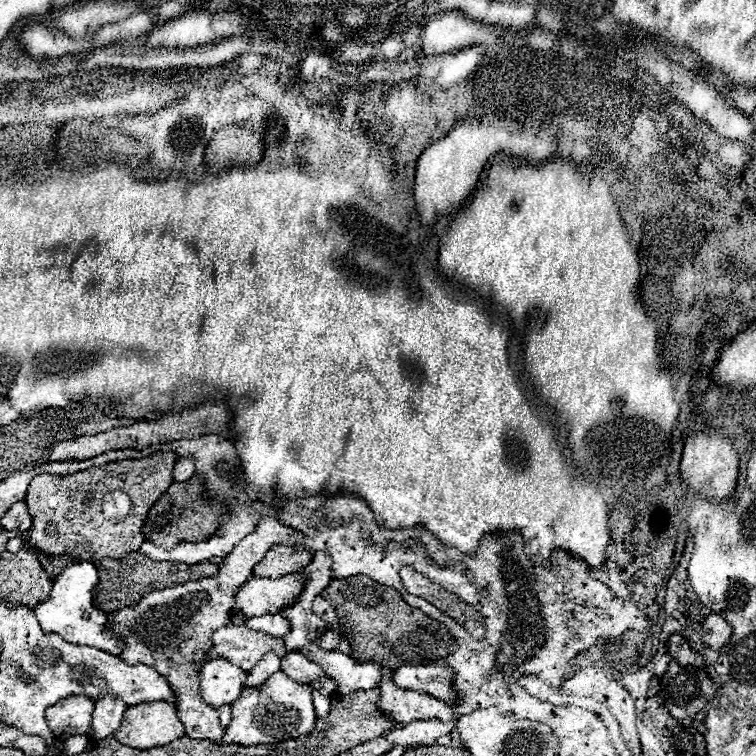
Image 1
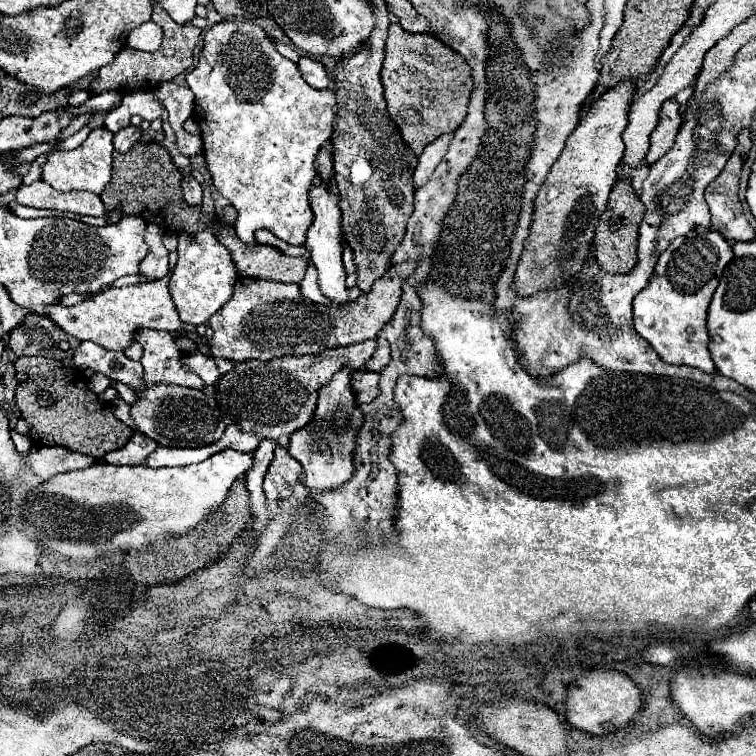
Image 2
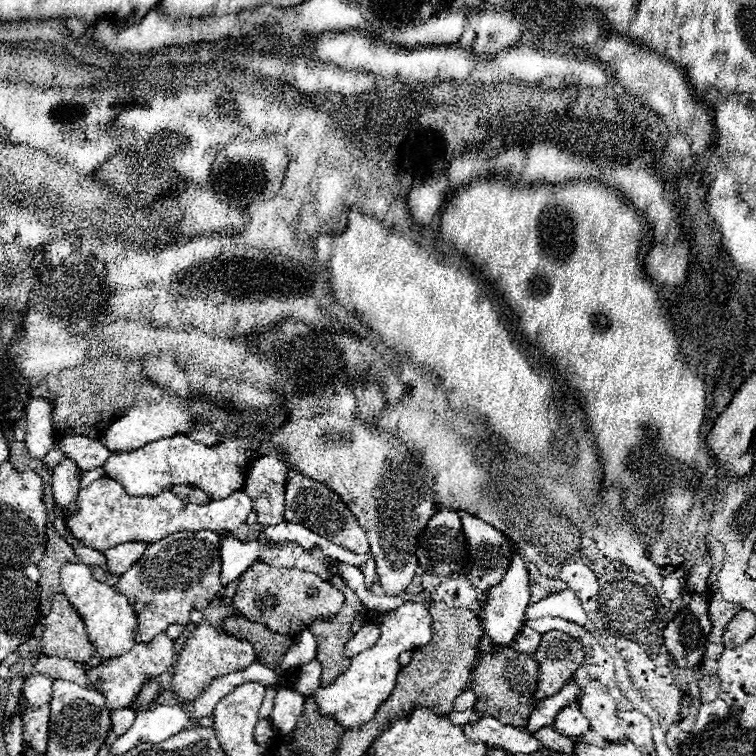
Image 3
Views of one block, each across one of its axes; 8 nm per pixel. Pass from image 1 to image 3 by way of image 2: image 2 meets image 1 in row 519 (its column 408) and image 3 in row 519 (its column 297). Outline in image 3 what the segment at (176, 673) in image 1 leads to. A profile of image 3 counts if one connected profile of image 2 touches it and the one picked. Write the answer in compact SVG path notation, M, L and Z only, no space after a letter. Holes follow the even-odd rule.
M286 462L288 468L288 476L286 480L286 504L284 504L284 520L286 522L296 522L302 524L304 528L328 538L330 542L344 546L356 554L368 554L370 546L368 546L368 538L364 534L364 530L358 526L356 518L352 516L352 512L346 508L346 504L340 500L340 496L330 490L328 486L300 474L290 463Z

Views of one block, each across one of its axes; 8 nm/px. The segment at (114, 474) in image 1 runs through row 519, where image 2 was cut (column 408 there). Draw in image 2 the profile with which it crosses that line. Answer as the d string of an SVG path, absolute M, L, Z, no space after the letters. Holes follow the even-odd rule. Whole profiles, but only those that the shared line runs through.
M392 22L386 38L386 56L380 72L384 98L388 112L400 128L404 142L414 150L416 156L432 144L438 136L454 132L464 118L464 110L472 92L470 68L462 62L460 54L442 44L432 34L410 34L398 22ZM402 106L414 106L422 114L420 126L408 126L400 120L398 110Z

